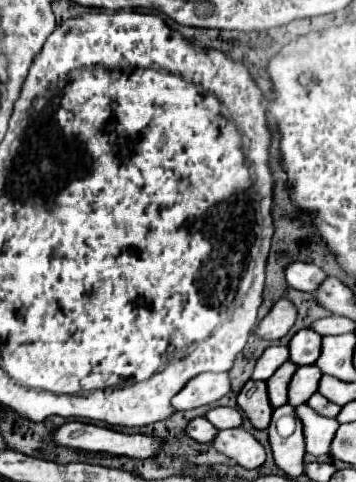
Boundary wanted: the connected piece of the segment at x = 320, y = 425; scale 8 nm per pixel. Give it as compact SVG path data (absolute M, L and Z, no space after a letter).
M299 405L297 415L303 421L307 453L311 453L315 457L327 455L329 447L331 447L331 441L333 441L337 429L339 429L339 421L319 415L309 405Z

